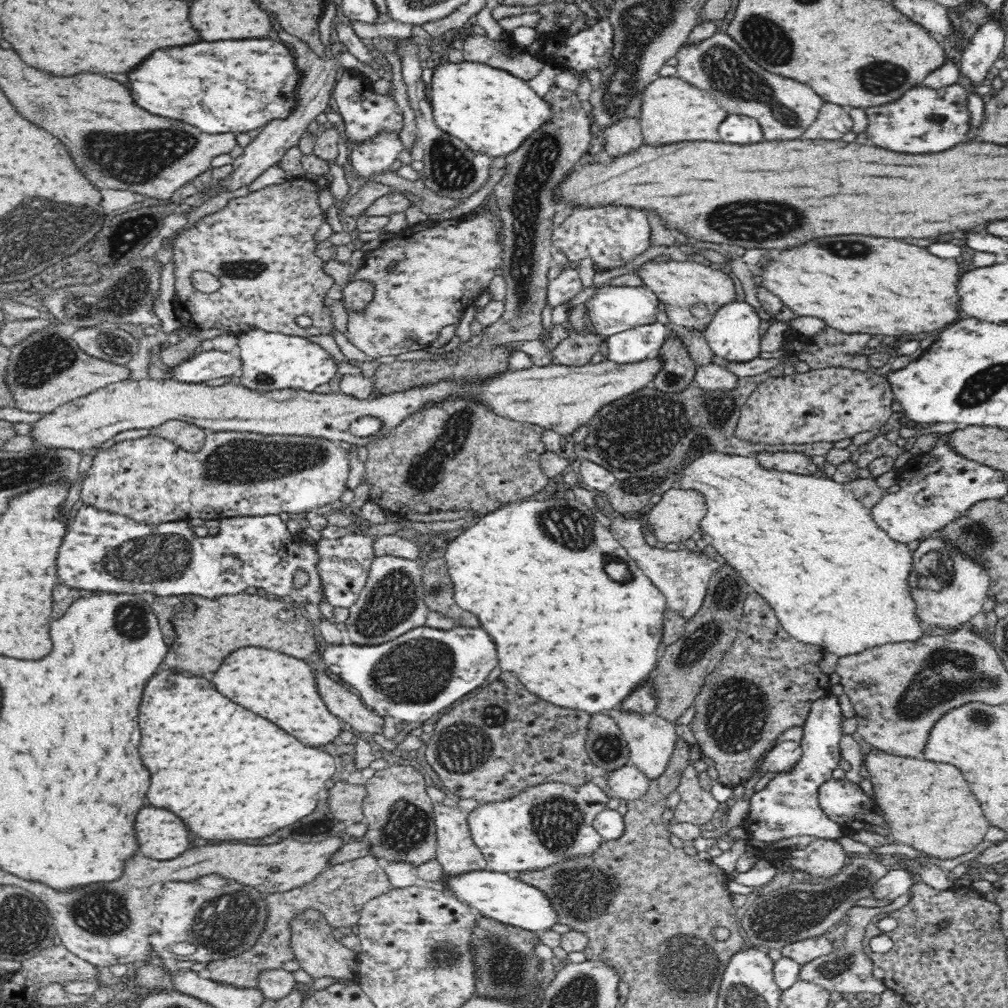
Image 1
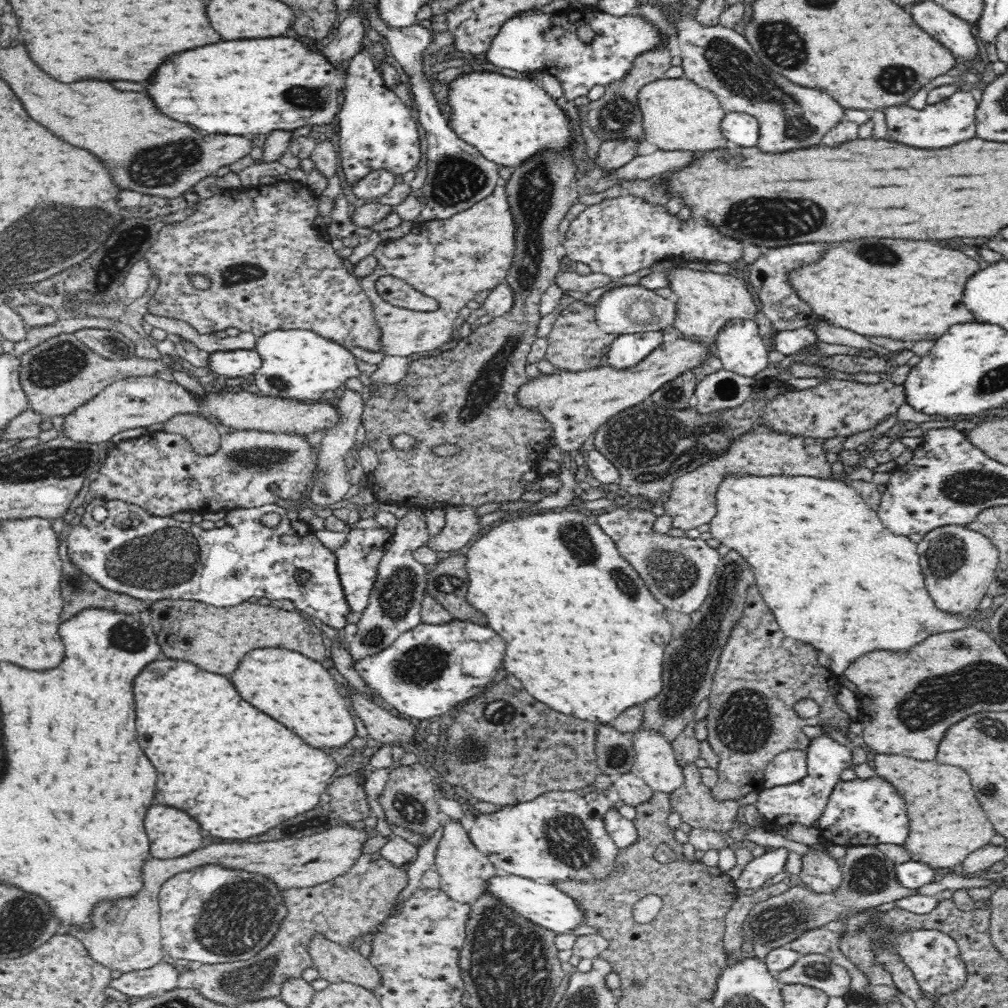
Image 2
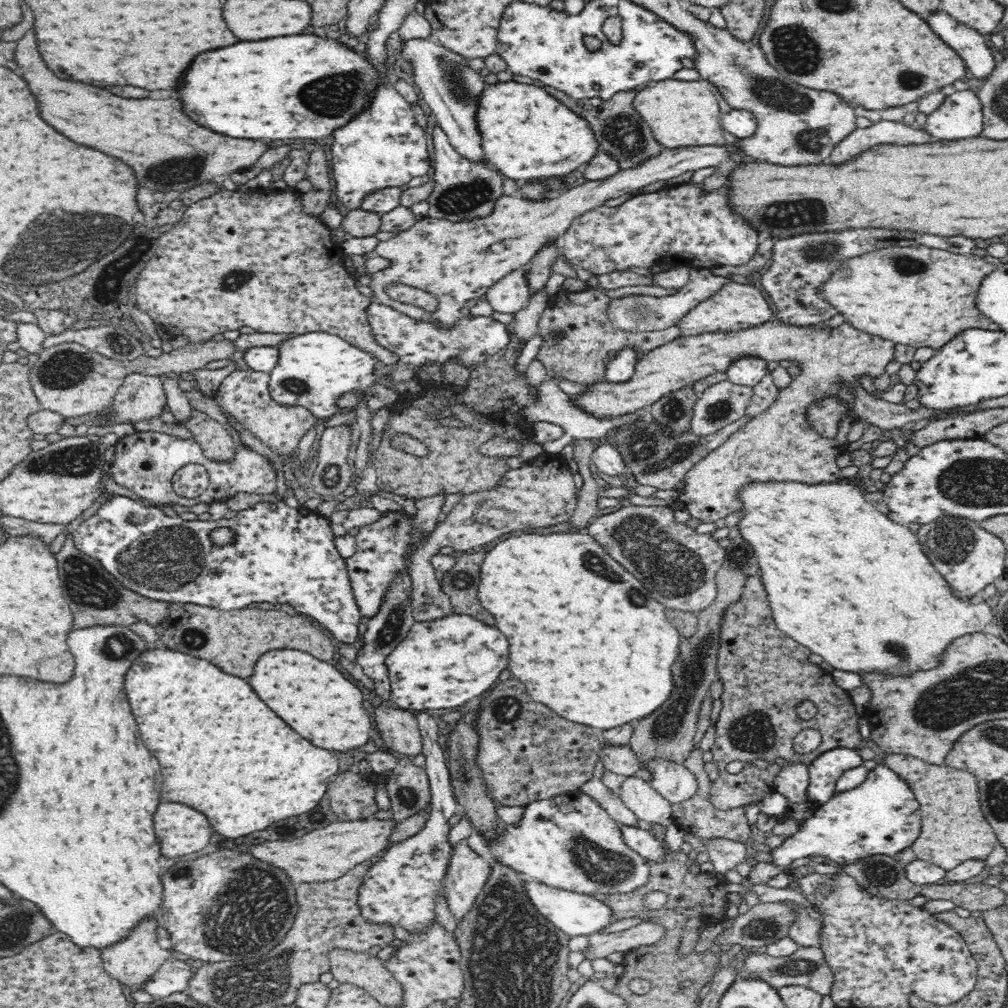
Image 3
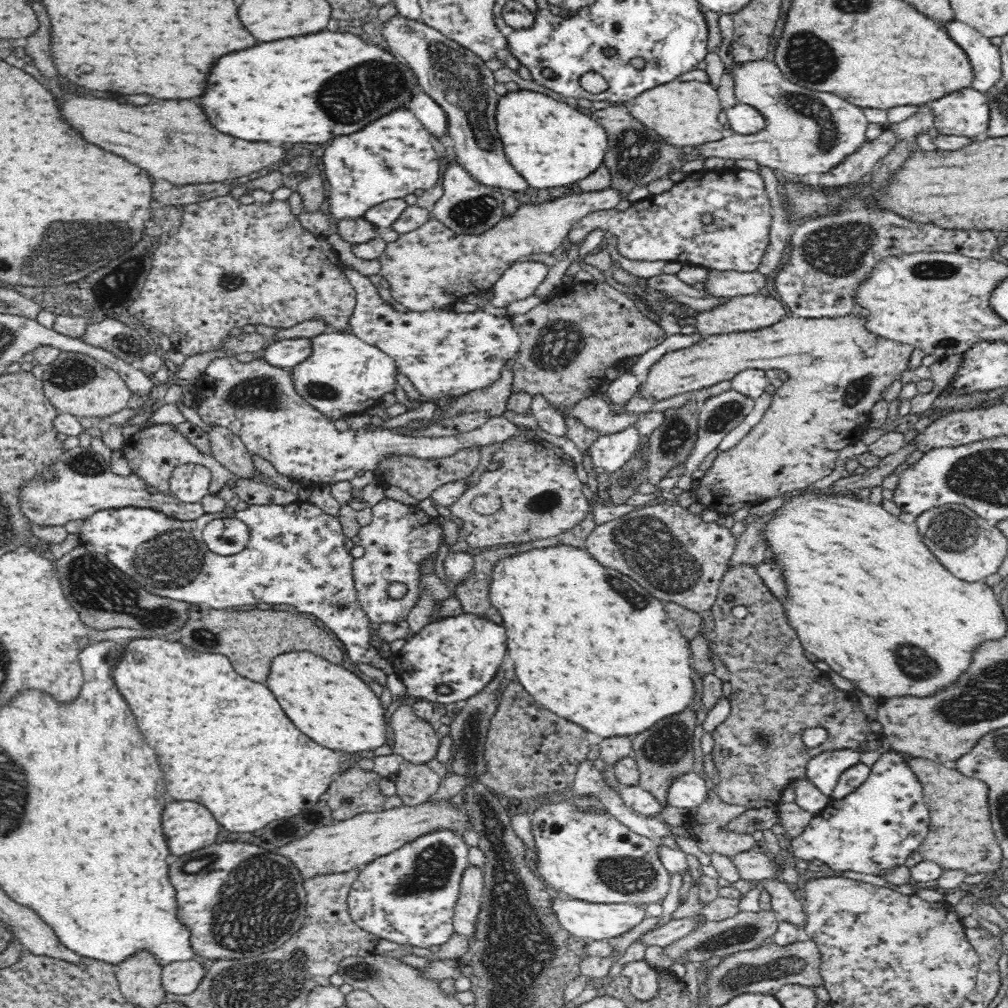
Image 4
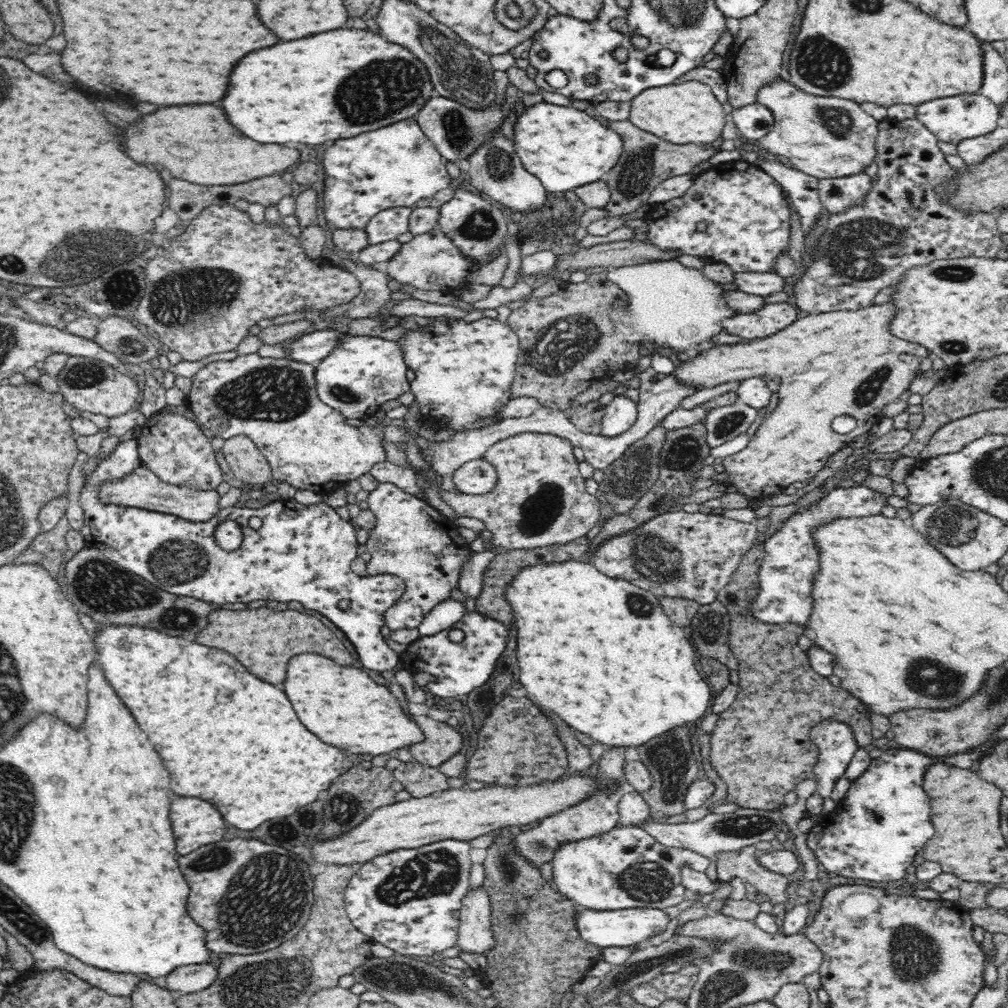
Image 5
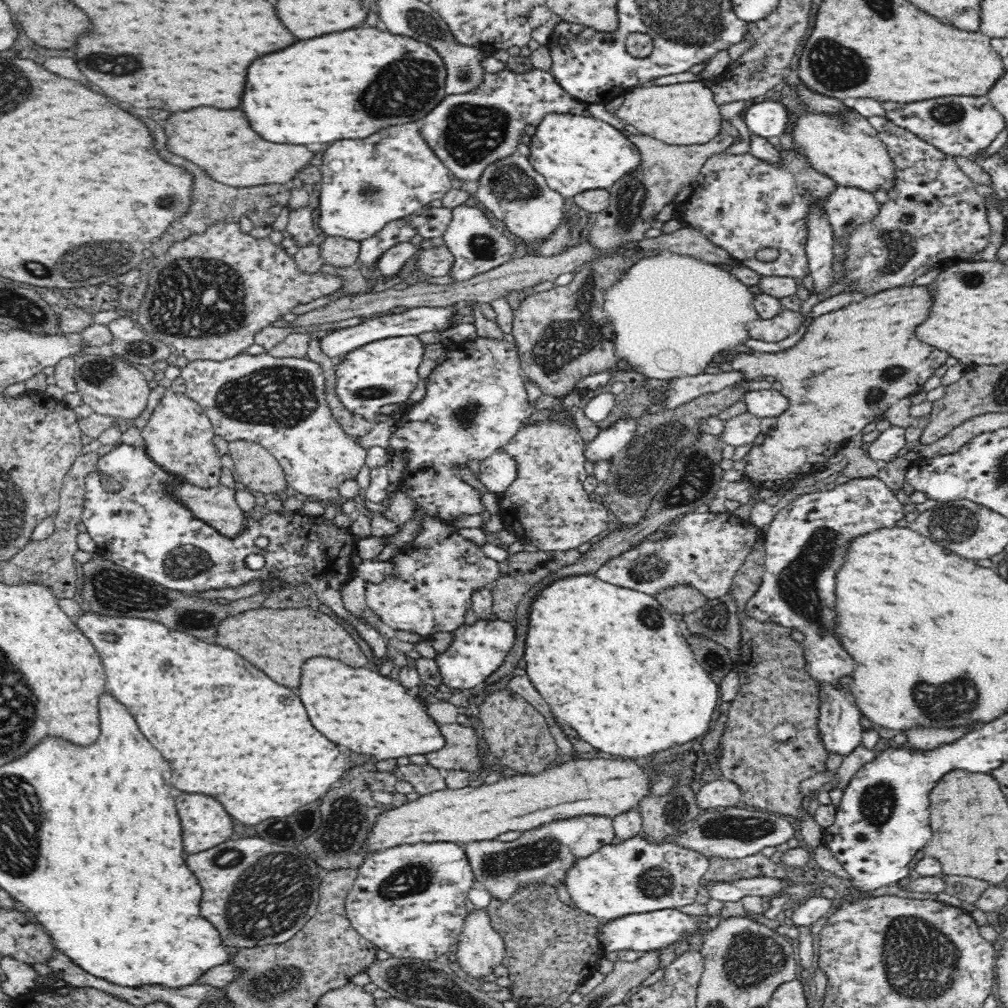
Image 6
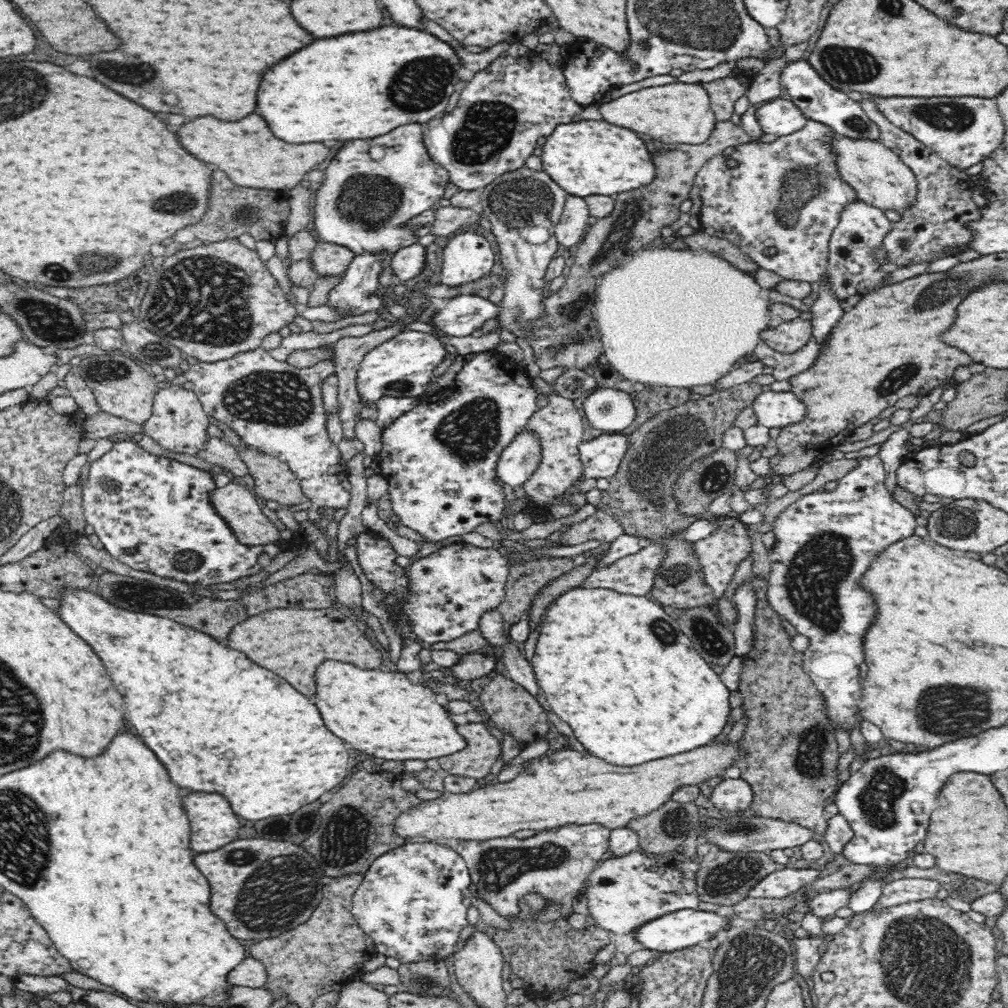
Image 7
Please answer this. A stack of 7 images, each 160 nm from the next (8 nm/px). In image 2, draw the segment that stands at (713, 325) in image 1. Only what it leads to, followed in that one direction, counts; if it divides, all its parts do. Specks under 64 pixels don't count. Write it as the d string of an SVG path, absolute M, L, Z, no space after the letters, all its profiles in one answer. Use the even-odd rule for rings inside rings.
M732 319L713 338L715 353L723 368L753 377L769 365L769 352L754 319Z

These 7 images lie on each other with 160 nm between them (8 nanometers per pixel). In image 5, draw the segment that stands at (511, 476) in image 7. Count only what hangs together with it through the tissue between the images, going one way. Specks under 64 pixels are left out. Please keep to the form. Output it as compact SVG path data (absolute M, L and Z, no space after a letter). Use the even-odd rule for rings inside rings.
M485 458L466 462L452 474L452 482L462 494L486 494L496 481L496 469Z

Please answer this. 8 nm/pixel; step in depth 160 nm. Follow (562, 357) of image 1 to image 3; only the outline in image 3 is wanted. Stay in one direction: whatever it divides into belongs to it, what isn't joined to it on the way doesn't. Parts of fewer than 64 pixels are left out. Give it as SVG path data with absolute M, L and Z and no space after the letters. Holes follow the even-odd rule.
M592 287L580 292L561 289L550 296L548 306L538 320L537 334L542 337L542 346L536 356L537 360L543 362L548 379L556 381L556 376L561 376L584 385L604 381L606 365L624 347L634 347L638 352L647 353L682 336L677 325L652 333L618 330L609 319L610 299L600 289Z

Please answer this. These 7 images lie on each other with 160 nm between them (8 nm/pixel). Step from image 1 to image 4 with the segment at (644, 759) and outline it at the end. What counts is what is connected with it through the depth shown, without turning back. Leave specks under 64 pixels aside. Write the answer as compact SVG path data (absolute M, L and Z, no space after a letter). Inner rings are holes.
M693 770L679 776L668 787L666 802L676 808L692 808L702 804L707 797L708 780Z

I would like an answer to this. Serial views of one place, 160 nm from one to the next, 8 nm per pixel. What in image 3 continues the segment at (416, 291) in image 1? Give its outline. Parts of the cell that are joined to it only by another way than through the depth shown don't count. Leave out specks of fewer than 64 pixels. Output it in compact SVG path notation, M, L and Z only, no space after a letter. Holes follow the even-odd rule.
M690 146L668 148L658 156L642 162L636 168L620 170L610 178L586 181L571 188L556 199L530 201L524 197L500 196L494 212L470 220L452 222L428 216L416 221L409 229L391 239L380 241L373 255L386 258L390 264L382 271L372 273L367 292L378 304L385 304L414 320L429 320L439 326L451 326L461 318L460 309L472 299L484 297L488 289L514 270L524 268L546 243L558 240L577 216L604 206L610 199L632 193L644 185L670 180L686 172L719 166L734 146ZM400 283L422 289L438 299L438 308L428 312L419 306L392 300L385 291L388 285Z

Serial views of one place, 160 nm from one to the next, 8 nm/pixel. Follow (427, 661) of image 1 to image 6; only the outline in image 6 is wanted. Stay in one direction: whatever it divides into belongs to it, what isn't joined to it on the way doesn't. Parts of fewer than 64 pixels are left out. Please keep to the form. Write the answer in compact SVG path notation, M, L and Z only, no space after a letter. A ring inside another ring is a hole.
M476 620L472 626L464 624L458 630L452 632L454 640L452 645L438 654L435 658L440 674L442 675L442 686L449 689L463 690L482 685L493 672L507 658L508 650L514 642L514 623L502 620Z

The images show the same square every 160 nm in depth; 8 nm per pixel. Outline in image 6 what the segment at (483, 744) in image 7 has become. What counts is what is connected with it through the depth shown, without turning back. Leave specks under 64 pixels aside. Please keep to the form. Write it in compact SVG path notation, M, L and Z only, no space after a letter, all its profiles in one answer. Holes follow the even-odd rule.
M459 723L438 724L444 737L444 748L426 754L428 765L440 770L463 770L476 775L484 765L480 758L478 737L469 725Z

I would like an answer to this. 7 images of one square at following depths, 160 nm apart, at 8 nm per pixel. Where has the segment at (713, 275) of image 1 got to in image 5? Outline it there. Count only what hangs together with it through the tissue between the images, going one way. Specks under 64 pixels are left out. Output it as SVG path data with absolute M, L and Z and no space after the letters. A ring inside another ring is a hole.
M764 303L761 309L751 313L736 313L730 318L725 318L721 324L725 332L738 336L748 341L750 339L761 339L773 335L782 329L785 329L798 318L798 310L795 305L789 303Z

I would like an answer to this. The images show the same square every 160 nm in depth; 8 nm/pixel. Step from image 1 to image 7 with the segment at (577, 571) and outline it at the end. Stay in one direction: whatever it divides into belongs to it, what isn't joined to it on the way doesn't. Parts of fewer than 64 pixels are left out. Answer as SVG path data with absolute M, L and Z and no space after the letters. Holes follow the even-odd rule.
M577 586L555 598L541 622L542 628L540 628L540 636L536 642L536 654L534 654L531 662L534 670L538 670L536 672L536 678L540 680L538 686L540 686L541 692L544 692L550 708L561 720L571 726L578 742L584 745L591 756L598 759L602 758L607 764L618 765L619 767L636 766L710 745L716 736L724 730L731 709L730 703L728 703L730 691L726 689L712 666L698 655L690 638L682 633L677 617L650 596L632 596L606 588Z

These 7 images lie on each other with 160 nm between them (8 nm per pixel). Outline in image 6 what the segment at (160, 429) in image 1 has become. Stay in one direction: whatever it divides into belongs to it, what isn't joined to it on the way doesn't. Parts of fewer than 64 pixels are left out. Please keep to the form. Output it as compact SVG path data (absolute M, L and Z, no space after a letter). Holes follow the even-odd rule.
M235 440L228 443L228 446L228 453L235 466L233 474L236 481L242 482L246 489L262 492L266 497L277 492L283 492L285 496L291 493L281 464L261 444L247 440Z

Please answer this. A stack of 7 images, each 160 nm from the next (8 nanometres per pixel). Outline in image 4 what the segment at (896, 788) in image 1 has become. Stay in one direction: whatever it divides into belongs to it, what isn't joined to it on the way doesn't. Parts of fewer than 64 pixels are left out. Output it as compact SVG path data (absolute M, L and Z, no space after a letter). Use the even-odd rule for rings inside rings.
M908 758L906 763L914 768L930 808L930 832L917 848L923 859L939 864L944 871L963 870L968 875L978 872L993 875L1004 858L990 824L988 786L982 780L972 780L958 770L950 770L924 758Z

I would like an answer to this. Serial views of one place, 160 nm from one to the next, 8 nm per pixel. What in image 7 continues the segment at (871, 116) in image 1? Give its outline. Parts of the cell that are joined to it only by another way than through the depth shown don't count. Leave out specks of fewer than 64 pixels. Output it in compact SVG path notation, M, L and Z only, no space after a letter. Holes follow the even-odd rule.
M872 95L871 100L892 124L916 137L940 155L942 160L959 170L965 171L984 162L1004 140L1005 124L995 98L886 98Z

